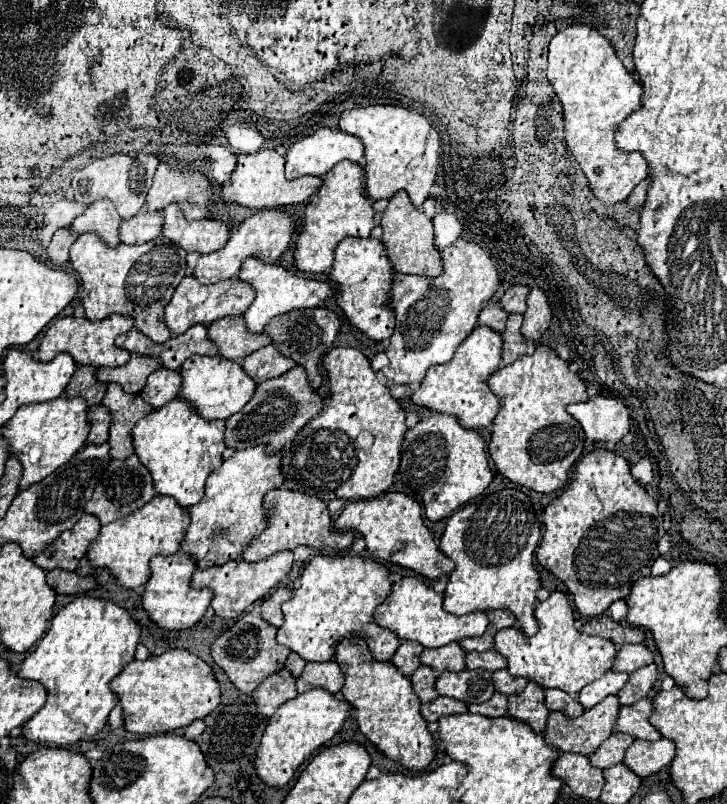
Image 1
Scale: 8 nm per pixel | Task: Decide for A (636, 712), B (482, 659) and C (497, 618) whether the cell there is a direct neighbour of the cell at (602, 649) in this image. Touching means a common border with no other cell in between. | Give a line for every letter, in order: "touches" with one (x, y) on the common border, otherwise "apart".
A: apart
B: touches (502, 655)
C: touches (505, 627)

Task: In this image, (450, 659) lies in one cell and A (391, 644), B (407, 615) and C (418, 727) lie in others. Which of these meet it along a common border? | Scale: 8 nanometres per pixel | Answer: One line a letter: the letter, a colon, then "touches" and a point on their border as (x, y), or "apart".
A: apart
B: touches (441, 645)
C: apart

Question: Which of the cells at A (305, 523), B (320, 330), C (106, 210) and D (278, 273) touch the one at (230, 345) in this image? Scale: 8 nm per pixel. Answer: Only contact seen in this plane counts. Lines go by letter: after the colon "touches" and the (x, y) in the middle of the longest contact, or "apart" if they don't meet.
A: apart
B: touches (268, 334)
C: apart
D: touches (247, 329)

